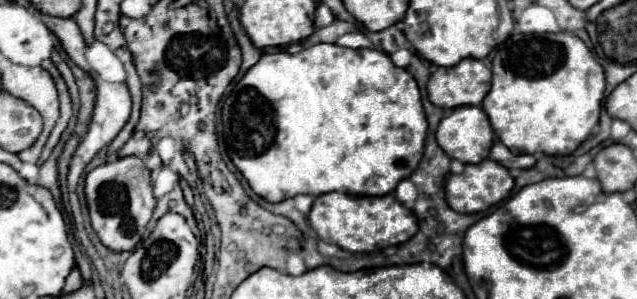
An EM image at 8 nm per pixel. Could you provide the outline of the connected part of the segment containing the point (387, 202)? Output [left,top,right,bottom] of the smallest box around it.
[308,192,418,252]

